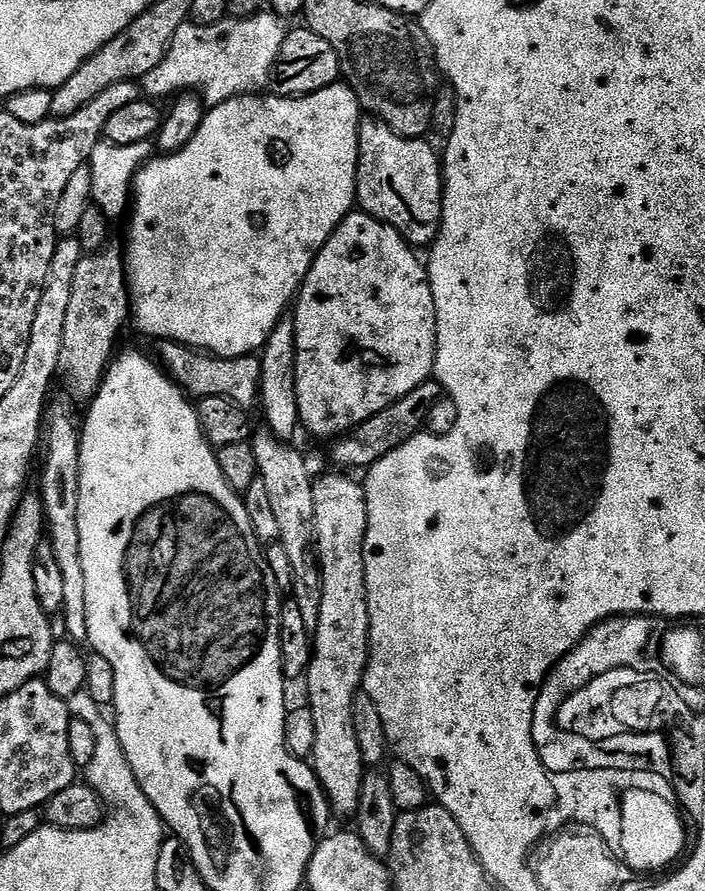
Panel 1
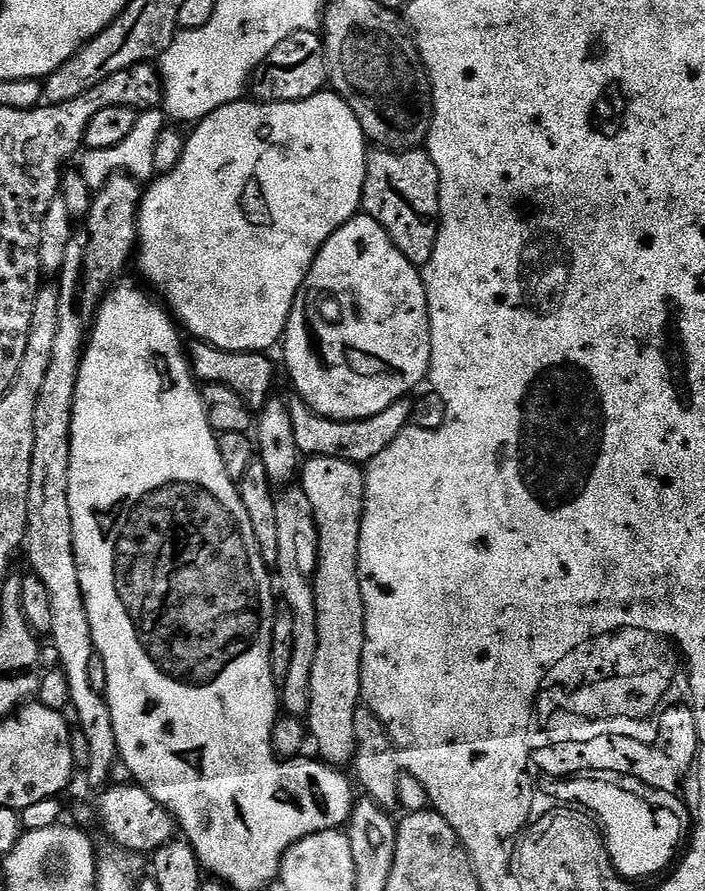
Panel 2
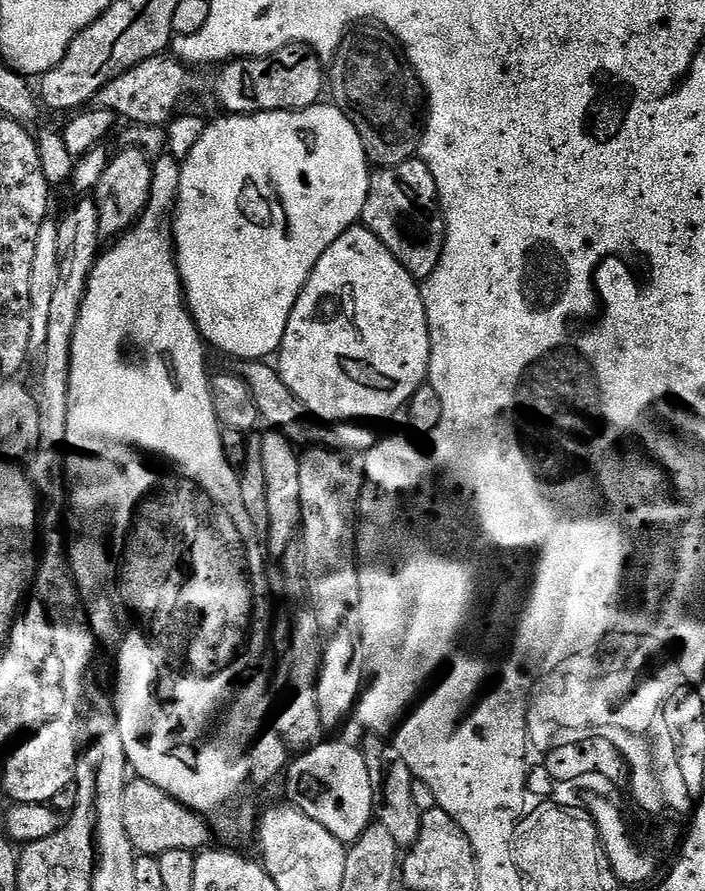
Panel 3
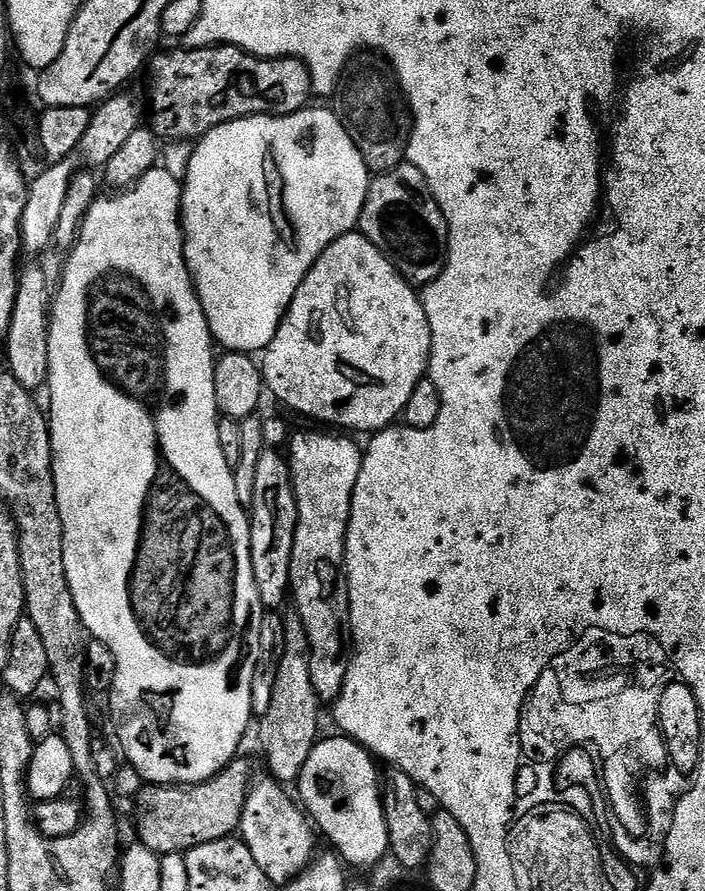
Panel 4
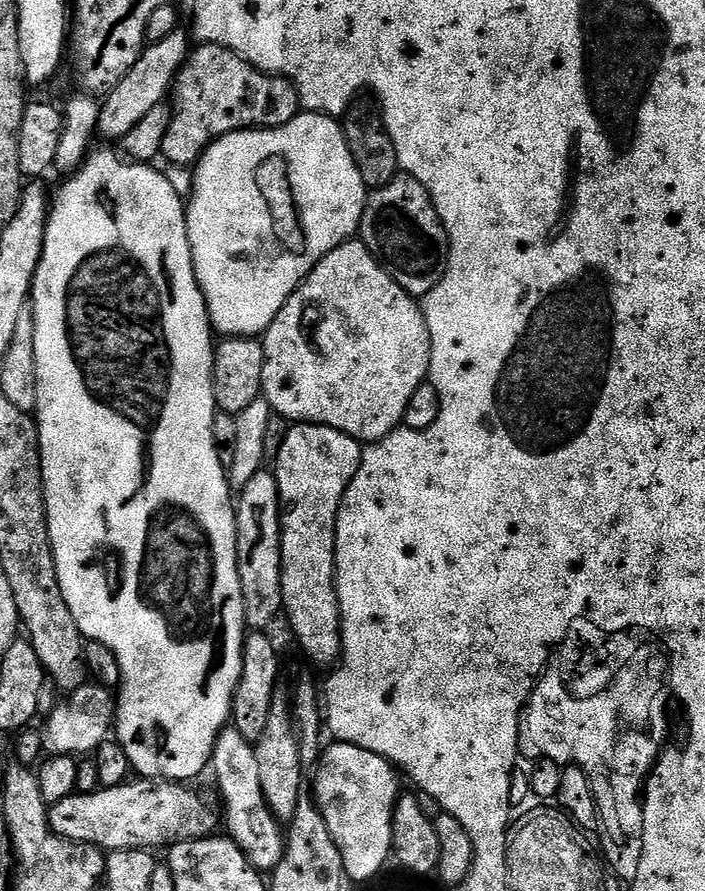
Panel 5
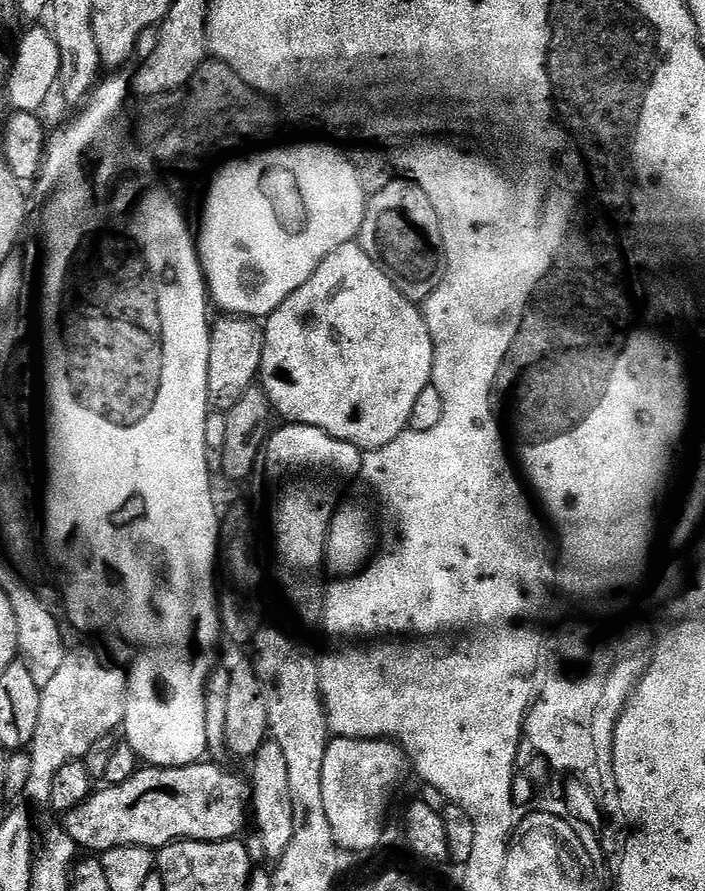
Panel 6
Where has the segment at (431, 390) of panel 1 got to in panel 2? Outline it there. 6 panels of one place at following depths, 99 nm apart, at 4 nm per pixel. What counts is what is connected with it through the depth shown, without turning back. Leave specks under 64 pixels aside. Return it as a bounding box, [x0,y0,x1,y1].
[287,398,412,466]

